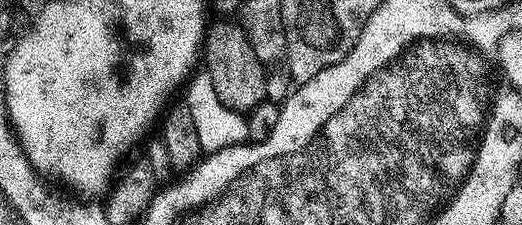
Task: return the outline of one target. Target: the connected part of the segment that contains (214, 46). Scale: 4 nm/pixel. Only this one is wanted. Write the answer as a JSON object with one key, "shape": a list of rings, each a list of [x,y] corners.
{"shape":[[[217,23],[208,28],[203,46],[203,61],[205,71],[214,84],[215,93],[222,100],[225,107],[231,107],[237,112],[248,113],[266,97],[265,69],[256,58],[251,43],[247,42],[246,33],[240,24]]]}

